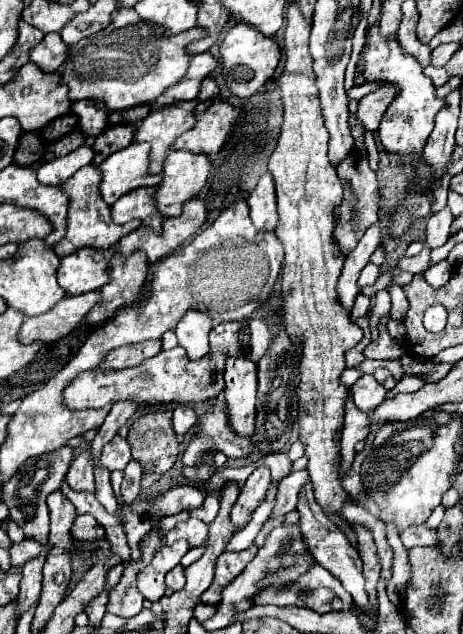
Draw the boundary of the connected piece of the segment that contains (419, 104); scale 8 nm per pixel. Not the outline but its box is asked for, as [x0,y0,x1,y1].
[360,24,444,156]

